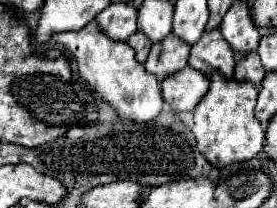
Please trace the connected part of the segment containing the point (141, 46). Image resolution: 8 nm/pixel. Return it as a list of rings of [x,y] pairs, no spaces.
[[[136,32],[132,38],[128,38],[128,44],[136,50],[136,60],[140,64],[144,64],[146,62],[146,56],[148,56],[148,50],[152,46],[152,44],[148,44],[148,38],[144,38],[144,34]]]

